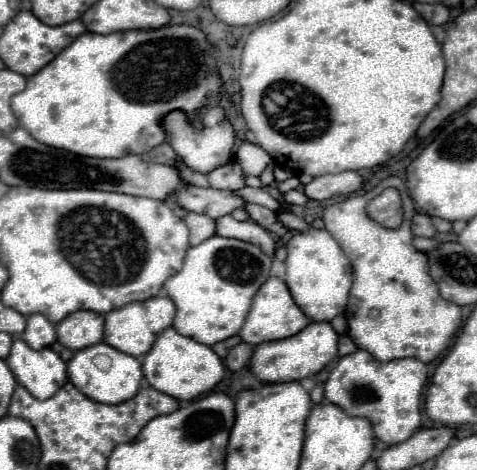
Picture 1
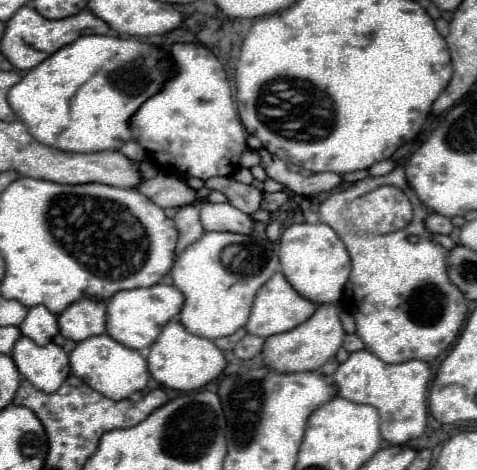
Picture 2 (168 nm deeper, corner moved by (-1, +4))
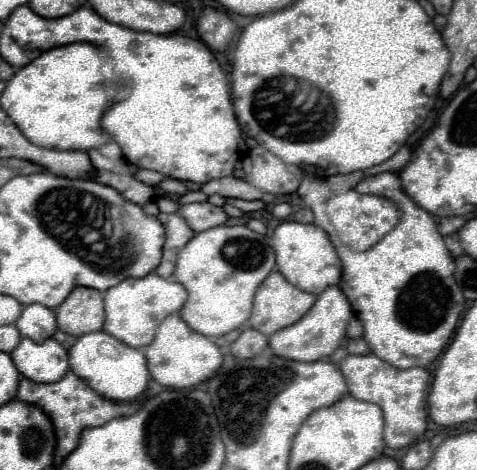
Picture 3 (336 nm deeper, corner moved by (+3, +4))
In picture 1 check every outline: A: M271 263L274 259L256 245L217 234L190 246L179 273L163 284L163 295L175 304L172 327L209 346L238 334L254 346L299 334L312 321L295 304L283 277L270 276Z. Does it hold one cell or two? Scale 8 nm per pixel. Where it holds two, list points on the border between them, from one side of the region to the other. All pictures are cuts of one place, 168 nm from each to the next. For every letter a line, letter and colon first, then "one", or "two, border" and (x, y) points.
A: two, border (270, 276), (254, 293), (249, 310), (238, 330), (239, 333)

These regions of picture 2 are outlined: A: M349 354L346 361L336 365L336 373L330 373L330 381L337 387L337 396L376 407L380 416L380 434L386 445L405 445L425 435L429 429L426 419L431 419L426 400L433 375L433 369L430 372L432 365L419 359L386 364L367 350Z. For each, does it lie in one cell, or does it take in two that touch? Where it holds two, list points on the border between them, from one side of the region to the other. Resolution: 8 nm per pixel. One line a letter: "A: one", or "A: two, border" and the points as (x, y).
A: one

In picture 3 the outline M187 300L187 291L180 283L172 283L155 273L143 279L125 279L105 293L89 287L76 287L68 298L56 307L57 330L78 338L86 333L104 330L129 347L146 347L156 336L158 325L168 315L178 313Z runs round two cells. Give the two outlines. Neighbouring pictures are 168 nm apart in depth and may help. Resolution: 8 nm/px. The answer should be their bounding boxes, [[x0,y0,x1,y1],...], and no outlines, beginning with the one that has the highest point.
[[103,273,187,347],[55,287,103,338]]

